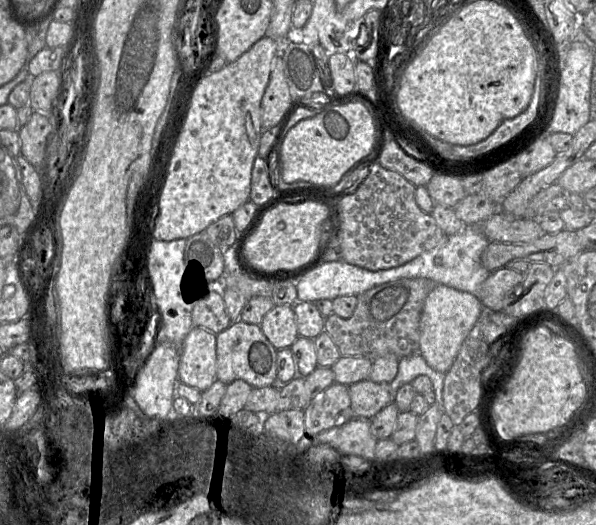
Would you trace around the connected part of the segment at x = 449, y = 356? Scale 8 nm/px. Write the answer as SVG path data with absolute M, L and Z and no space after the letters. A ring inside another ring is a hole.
M442 284L433 288L423 304L419 339L419 353L432 369L445 374L448 372L482 310L481 301L471 293Z

